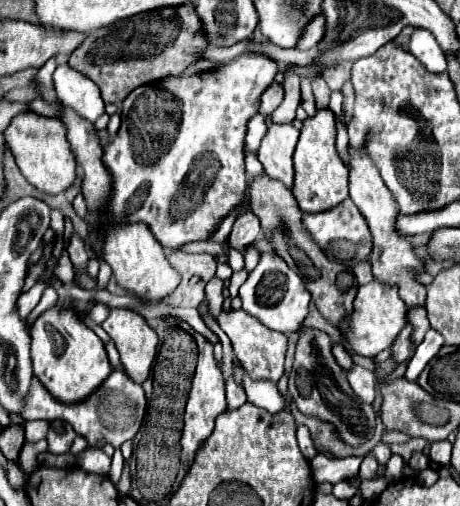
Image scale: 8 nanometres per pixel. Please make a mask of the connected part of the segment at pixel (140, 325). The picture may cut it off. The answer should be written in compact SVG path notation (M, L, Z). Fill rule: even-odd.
M127 308L111 310L109 318L103 322L103 330L115 342L131 380L143 384L149 376L159 346L159 336L155 330L141 314Z

